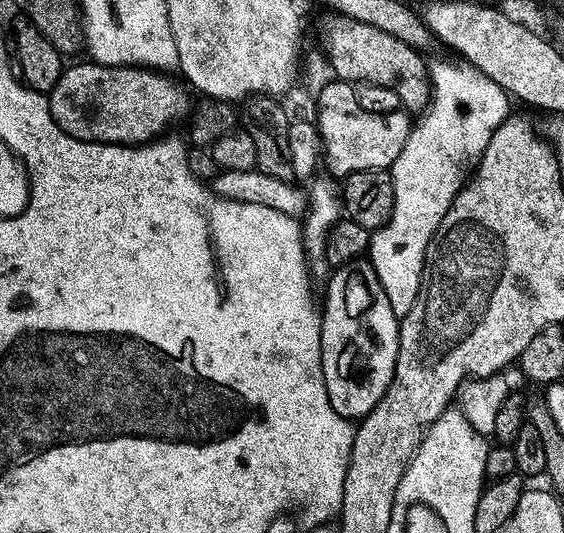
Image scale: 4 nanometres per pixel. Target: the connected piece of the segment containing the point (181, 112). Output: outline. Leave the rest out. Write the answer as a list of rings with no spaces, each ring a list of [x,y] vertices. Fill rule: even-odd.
[[[97,62],[90,64],[74,64],[63,67],[60,82],[52,86],[48,94],[50,113],[68,134],[77,140],[93,144],[148,144],[163,134],[169,133],[177,120],[185,121],[192,111],[191,93],[185,83],[173,80],[173,75],[152,68],[129,68],[128,66],[108,66]]]

